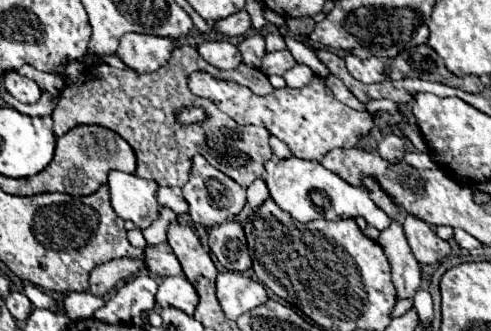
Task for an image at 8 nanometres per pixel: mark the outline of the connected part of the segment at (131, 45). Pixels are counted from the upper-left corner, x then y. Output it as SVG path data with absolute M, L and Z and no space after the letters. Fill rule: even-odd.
M125 34L119 42L117 56L137 72L153 72L165 64L175 40L147 34Z

